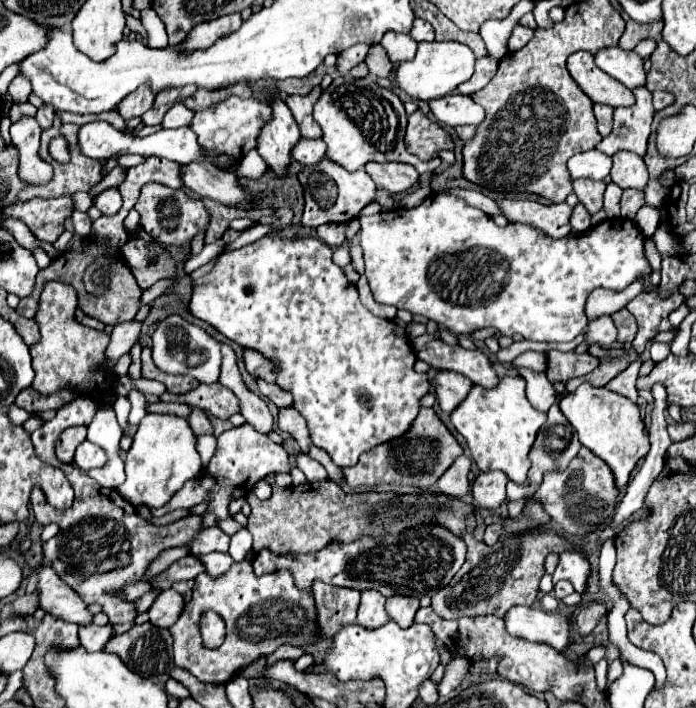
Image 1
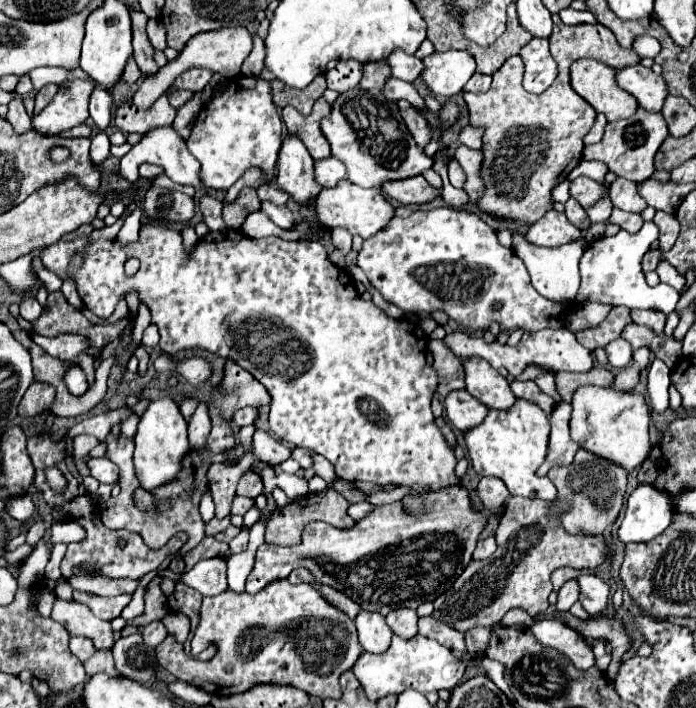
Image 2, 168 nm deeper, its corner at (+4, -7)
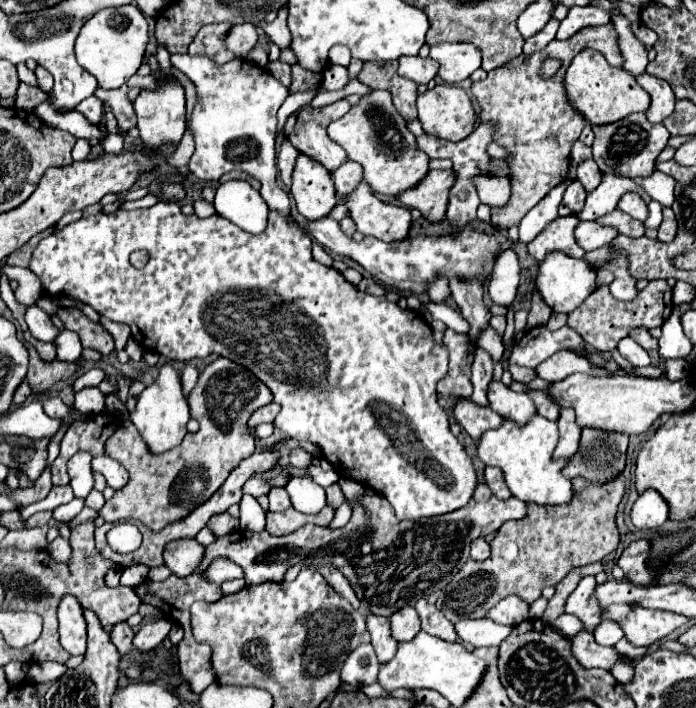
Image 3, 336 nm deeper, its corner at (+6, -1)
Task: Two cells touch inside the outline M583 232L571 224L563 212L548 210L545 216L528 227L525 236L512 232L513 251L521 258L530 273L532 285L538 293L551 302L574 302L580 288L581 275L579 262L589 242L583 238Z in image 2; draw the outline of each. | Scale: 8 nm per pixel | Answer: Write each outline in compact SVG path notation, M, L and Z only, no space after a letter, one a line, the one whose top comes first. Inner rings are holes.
M551 209L534 225L528 227L525 238L535 246L554 248L578 241L583 235L583 232L571 224L563 212Z
M512 232L513 251L521 258L530 273L532 285L535 286L538 293L551 302L571 303L574 302L580 288L581 275L579 271L579 262L584 250L589 246L589 242L584 238L578 239L563 246L554 248L535 246L528 242L523 234Z

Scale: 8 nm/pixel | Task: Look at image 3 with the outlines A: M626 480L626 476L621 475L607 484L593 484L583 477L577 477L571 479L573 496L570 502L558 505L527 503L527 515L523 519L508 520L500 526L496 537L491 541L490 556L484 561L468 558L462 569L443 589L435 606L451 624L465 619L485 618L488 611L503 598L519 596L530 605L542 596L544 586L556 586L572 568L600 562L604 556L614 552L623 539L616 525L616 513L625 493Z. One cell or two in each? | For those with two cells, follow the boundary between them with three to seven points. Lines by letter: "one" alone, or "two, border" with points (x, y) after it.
A: one

